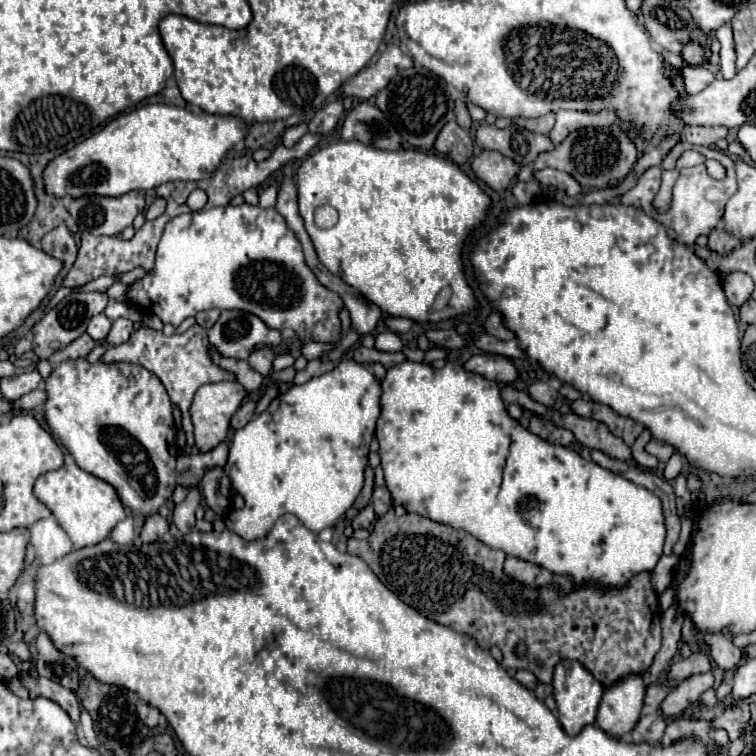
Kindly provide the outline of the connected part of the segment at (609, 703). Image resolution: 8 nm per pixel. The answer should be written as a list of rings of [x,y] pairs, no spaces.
[[[628,674],[620,678],[616,684],[604,690],[596,714],[596,724],[614,738],[628,734],[640,718],[644,694],[646,686],[642,674]]]

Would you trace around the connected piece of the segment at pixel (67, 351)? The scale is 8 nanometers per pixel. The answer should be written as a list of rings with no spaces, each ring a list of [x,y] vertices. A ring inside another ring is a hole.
[[[82,334],[80,338],[76,338],[76,340],[74,340],[72,344],[68,344],[66,348],[62,348],[62,350],[54,352],[48,360],[50,360],[50,364],[52,364],[52,366],[56,366],[56,364],[60,364],[60,362],[64,362],[64,360],[86,358],[86,356],[88,356],[88,352],[90,352],[94,346],[96,346],[96,342],[94,342],[88,334]]]

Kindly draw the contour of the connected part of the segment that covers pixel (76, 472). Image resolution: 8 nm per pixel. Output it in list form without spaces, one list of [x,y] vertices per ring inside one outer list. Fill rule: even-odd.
[[[76,464],[62,466],[56,472],[48,472],[40,476],[34,484],[34,494],[38,500],[50,508],[50,512],[56,516],[58,524],[64,528],[64,532],[70,536],[76,550],[84,546],[96,546],[100,540],[106,540],[112,532],[112,528],[126,518],[126,510],[116,494],[116,490],[106,484],[104,480],[96,478],[94,474],[84,472]]]

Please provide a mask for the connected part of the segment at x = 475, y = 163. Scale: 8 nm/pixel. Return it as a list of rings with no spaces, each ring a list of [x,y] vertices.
[[[482,150],[476,158],[472,158],[472,170],[478,180],[482,180],[492,190],[506,190],[510,182],[516,178],[520,164],[502,156],[500,152]]]

